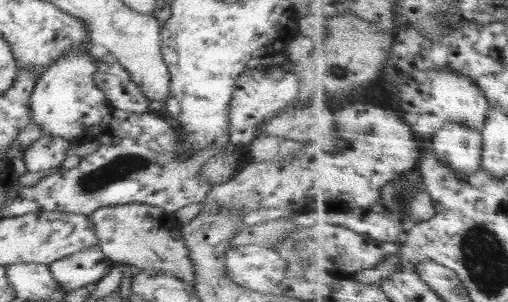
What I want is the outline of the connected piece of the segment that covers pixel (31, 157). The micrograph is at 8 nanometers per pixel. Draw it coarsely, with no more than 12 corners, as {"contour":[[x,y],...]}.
{"contour":[[42,135],[26,148],[28,172],[62,166],[69,140]]}

